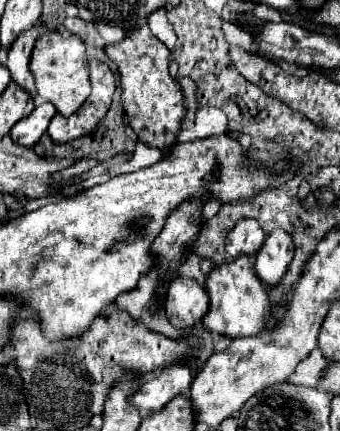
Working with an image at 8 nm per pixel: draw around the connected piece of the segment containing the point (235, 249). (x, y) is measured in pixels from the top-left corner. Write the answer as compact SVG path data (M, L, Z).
M242 219L226 237L226 253L230 259L240 255L256 255L264 243L264 231L254 219Z

